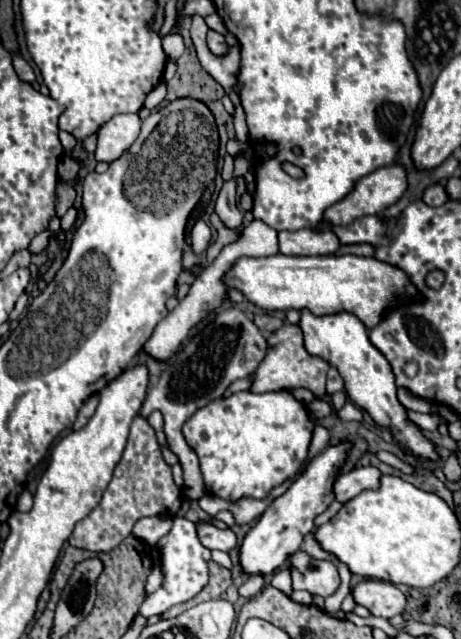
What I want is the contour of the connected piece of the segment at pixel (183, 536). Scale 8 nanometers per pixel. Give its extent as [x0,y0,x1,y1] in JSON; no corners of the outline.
[140,518,210,618]

